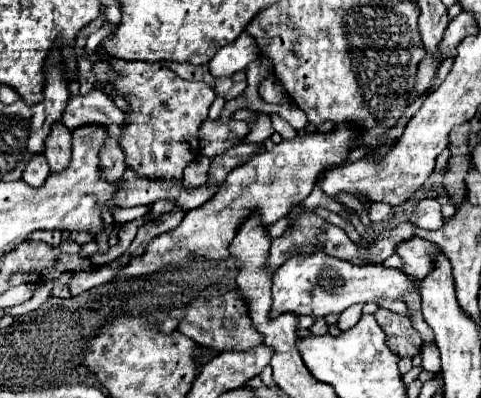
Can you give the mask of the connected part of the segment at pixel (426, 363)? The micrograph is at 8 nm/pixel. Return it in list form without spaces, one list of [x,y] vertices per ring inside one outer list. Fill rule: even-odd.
[[[426,343],[422,347],[422,367],[430,373],[438,373],[440,371],[440,353],[438,353],[438,347],[436,343]]]

